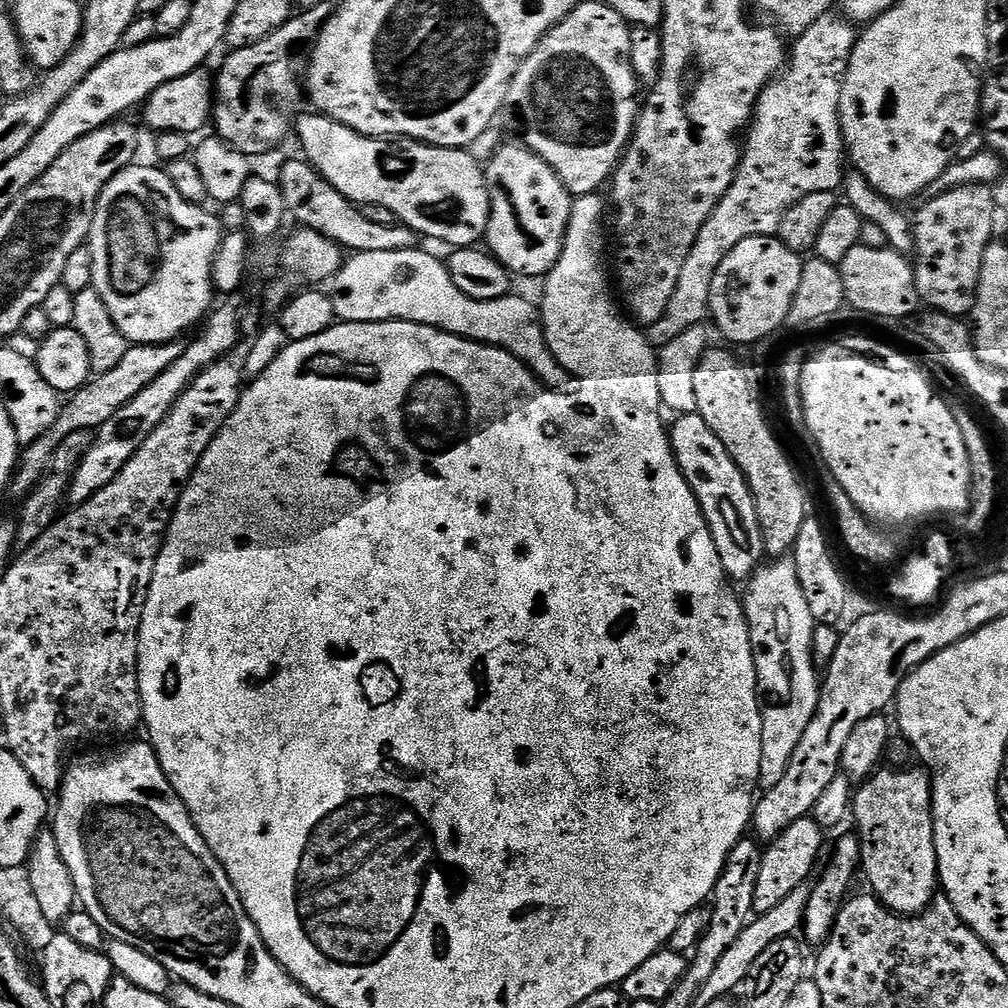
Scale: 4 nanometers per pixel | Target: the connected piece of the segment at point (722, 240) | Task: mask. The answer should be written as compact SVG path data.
M829 10L818 18L818 22L814 22L814 26L795 37L793 44L796 45L793 48L791 45L786 67L772 83L765 86L756 103L756 111L747 133L748 140L746 136L740 164L736 167L736 177L730 190L726 190L726 194L702 226L690 254L686 254L686 262L682 262L682 274L678 274L678 286L674 290L674 298L670 298L670 306L666 306L666 314L662 314L658 322L647 325L646 335L651 345L666 345L678 338L678 334L705 323L704 316L706 320L710 312L714 274L730 254L730 250L738 246L738 242L751 236L776 236L780 231L782 214L786 214L786 210L790 210L794 202L802 202L806 194L836 192L841 187L846 175L846 149L844 133L840 130L840 88L844 85L844 75L857 35L852 20L840 14L835 16L835 11Z

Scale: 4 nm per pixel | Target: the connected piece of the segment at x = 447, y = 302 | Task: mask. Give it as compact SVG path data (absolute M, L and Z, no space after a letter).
M423 247L400 250L370 250L349 255L330 280L330 295L336 311L336 320L349 324L378 322L379 320L405 320L415 324L425 324L431 328L440 328L455 336L467 340L477 340L479 344L493 344L495 348L504 348L514 354L534 373L537 380L546 388L564 390L569 386L570 373L562 367L554 354L550 352L548 340L544 337L544 321L539 307L516 294L503 295L496 301L476 301L467 297L454 284L448 265L443 259L423 252Z

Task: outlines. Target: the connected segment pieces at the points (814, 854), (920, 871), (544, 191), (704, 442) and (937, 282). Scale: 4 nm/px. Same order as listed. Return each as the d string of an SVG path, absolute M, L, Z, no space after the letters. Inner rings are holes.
M803 818L782 830L780 836L763 849L762 870L758 870L758 886L754 886L753 913L773 910L788 895L805 887L804 879L811 874L812 867L820 856L824 833L825 829L815 819Z
M923 767L908 768L905 772L895 772L888 768L885 772L876 770L855 789L854 799L850 804L851 815L856 815L856 828L860 841L860 868L862 876L868 879L871 895L882 901L892 912L899 912L902 916L915 916L924 911L932 903L938 892L938 873L936 871L936 843L934 842L934 822L932 821L932 778Z
M523 143L507 144L497 149L484 168L484 180L488 183L490 201L486 248L509 273L544 278L556 265L564 249L564 235L568 229L574 197L544 159L534 155Z
M685 413L677 420L680 421L673 429L671 427L670 439L673 451L680 455L680 472L686 478L707 520L724 572L733 581L747 581L761 567L761 560L766 556L764 536L760 532L760 519L752 492L721 440L699 413Z
M986 184L962 185L940 197L927 201L925 207L914 216L914 271L916 289L921 301L929 304L933 313L944 313L950 317L964 318L974 306L979 272L982 270L982 256L987 244L994 240L992 219L996 216L996 200L992 197L993 189Z

